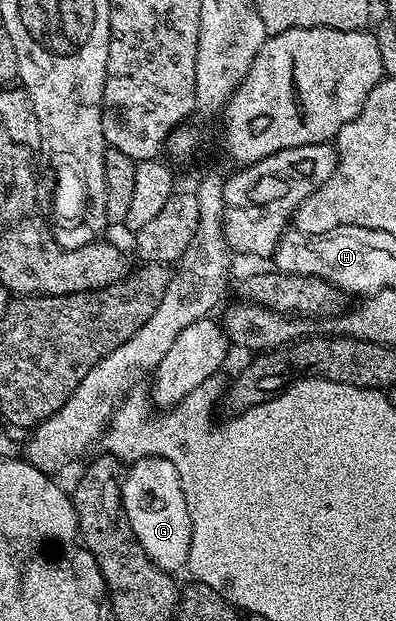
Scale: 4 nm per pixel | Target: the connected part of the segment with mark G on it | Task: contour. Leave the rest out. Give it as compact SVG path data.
M158 456L142 457L138 461L135 461L129 470L125 473L124 479L121 481L121 500L124 506L125 516L129 520L129 525L132 526L133 533L136 534L137 541L140 542L141 548L149 559L157 565L158 568L165 570L171 574L178 573L177 571L182 569L189 563L190 550L191 550L191 538L192 538L192 522L191 512L188 510L187 499L183 496L183 488L180 486L179 471L176 470L176 466L172 465L172 462L168 462L167 459L160 459Z

